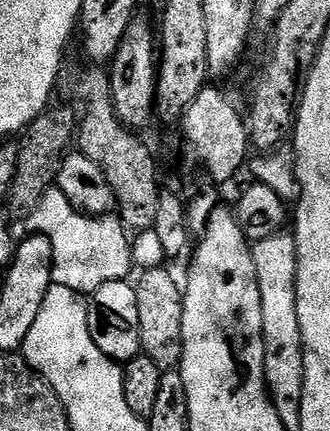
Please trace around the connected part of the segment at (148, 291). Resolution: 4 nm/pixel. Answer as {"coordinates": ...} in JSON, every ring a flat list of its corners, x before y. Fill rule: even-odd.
{"coordinates":[[168,267,145,269,139,274,140,282,134,288,138,295,138,331,140,332,140,352,154,359,161,371,177,368,184,354,182,343,182,313,184,311,184,289,176,282]]}

